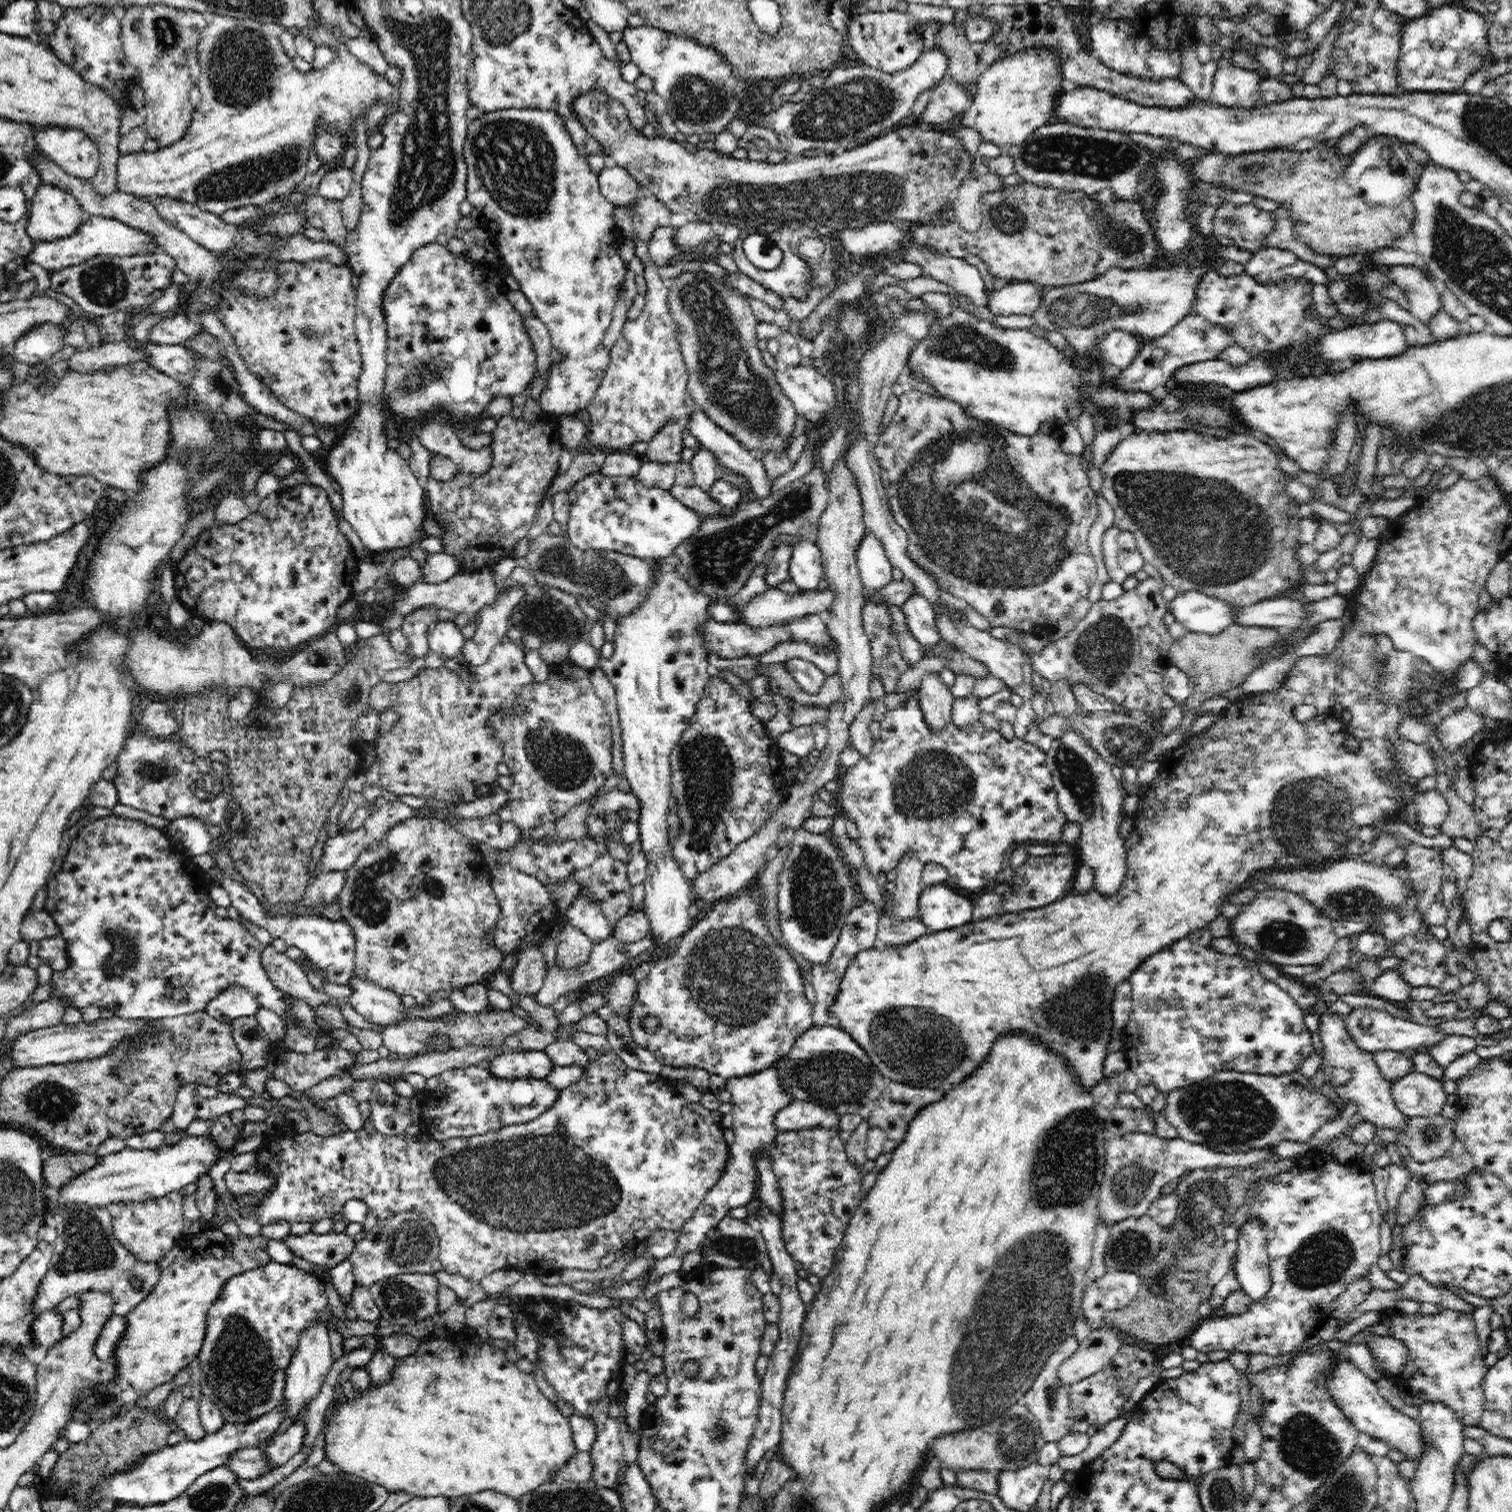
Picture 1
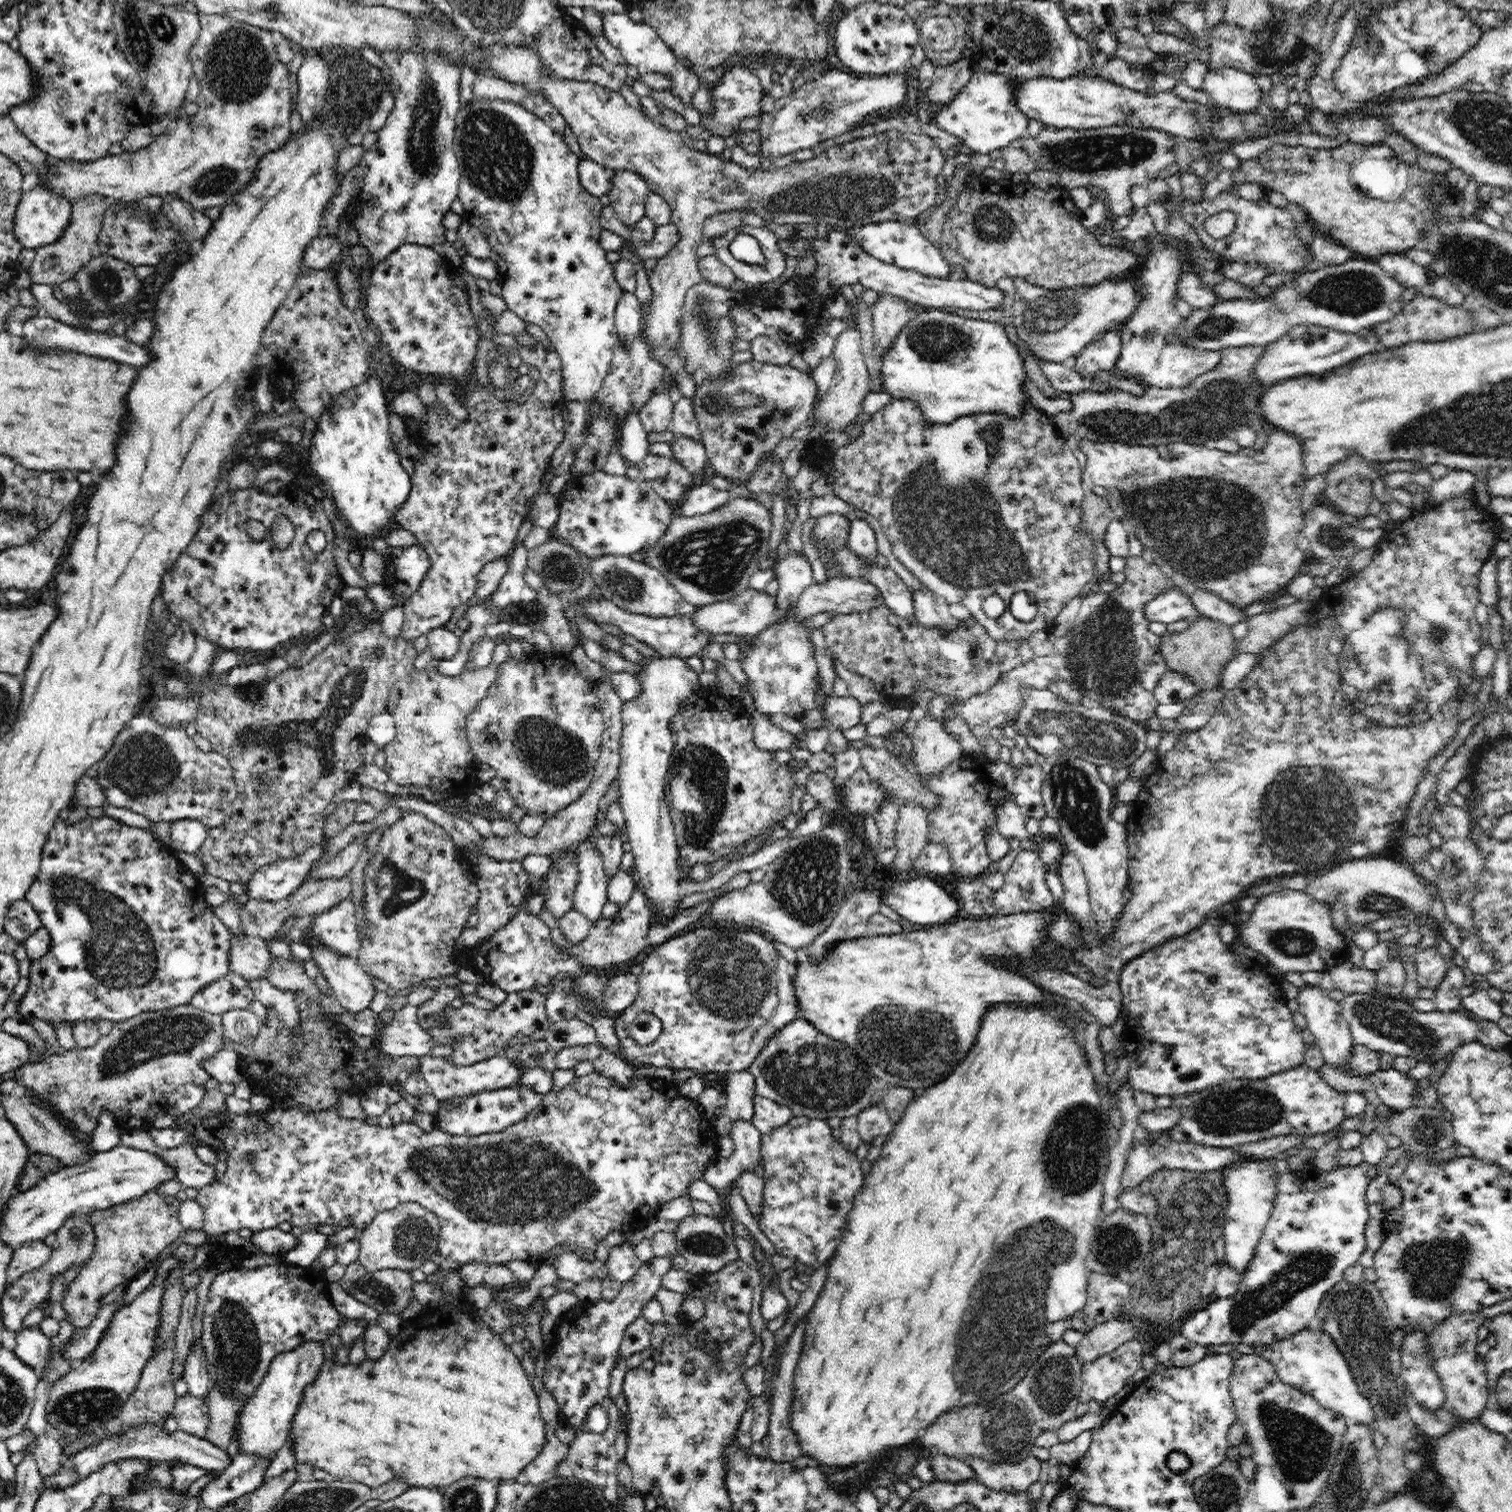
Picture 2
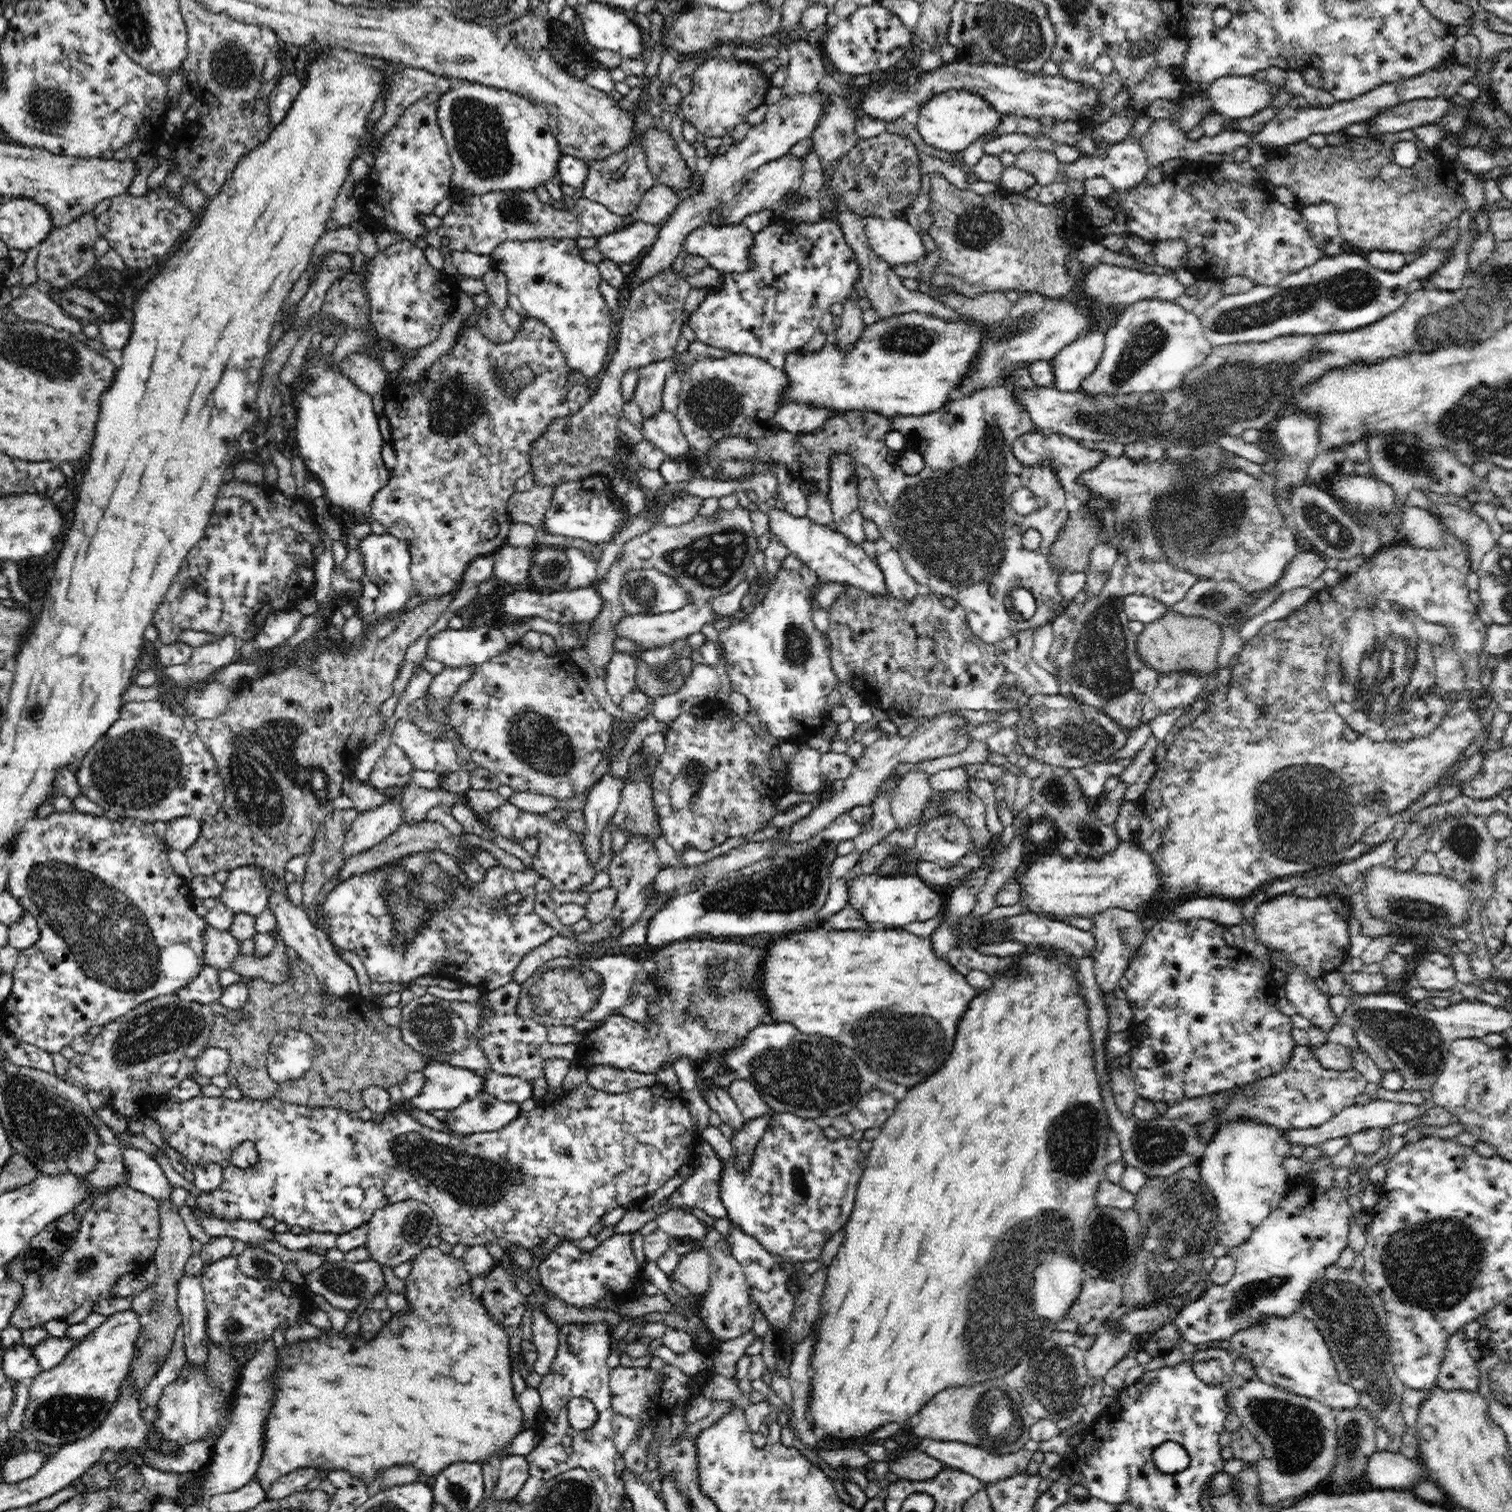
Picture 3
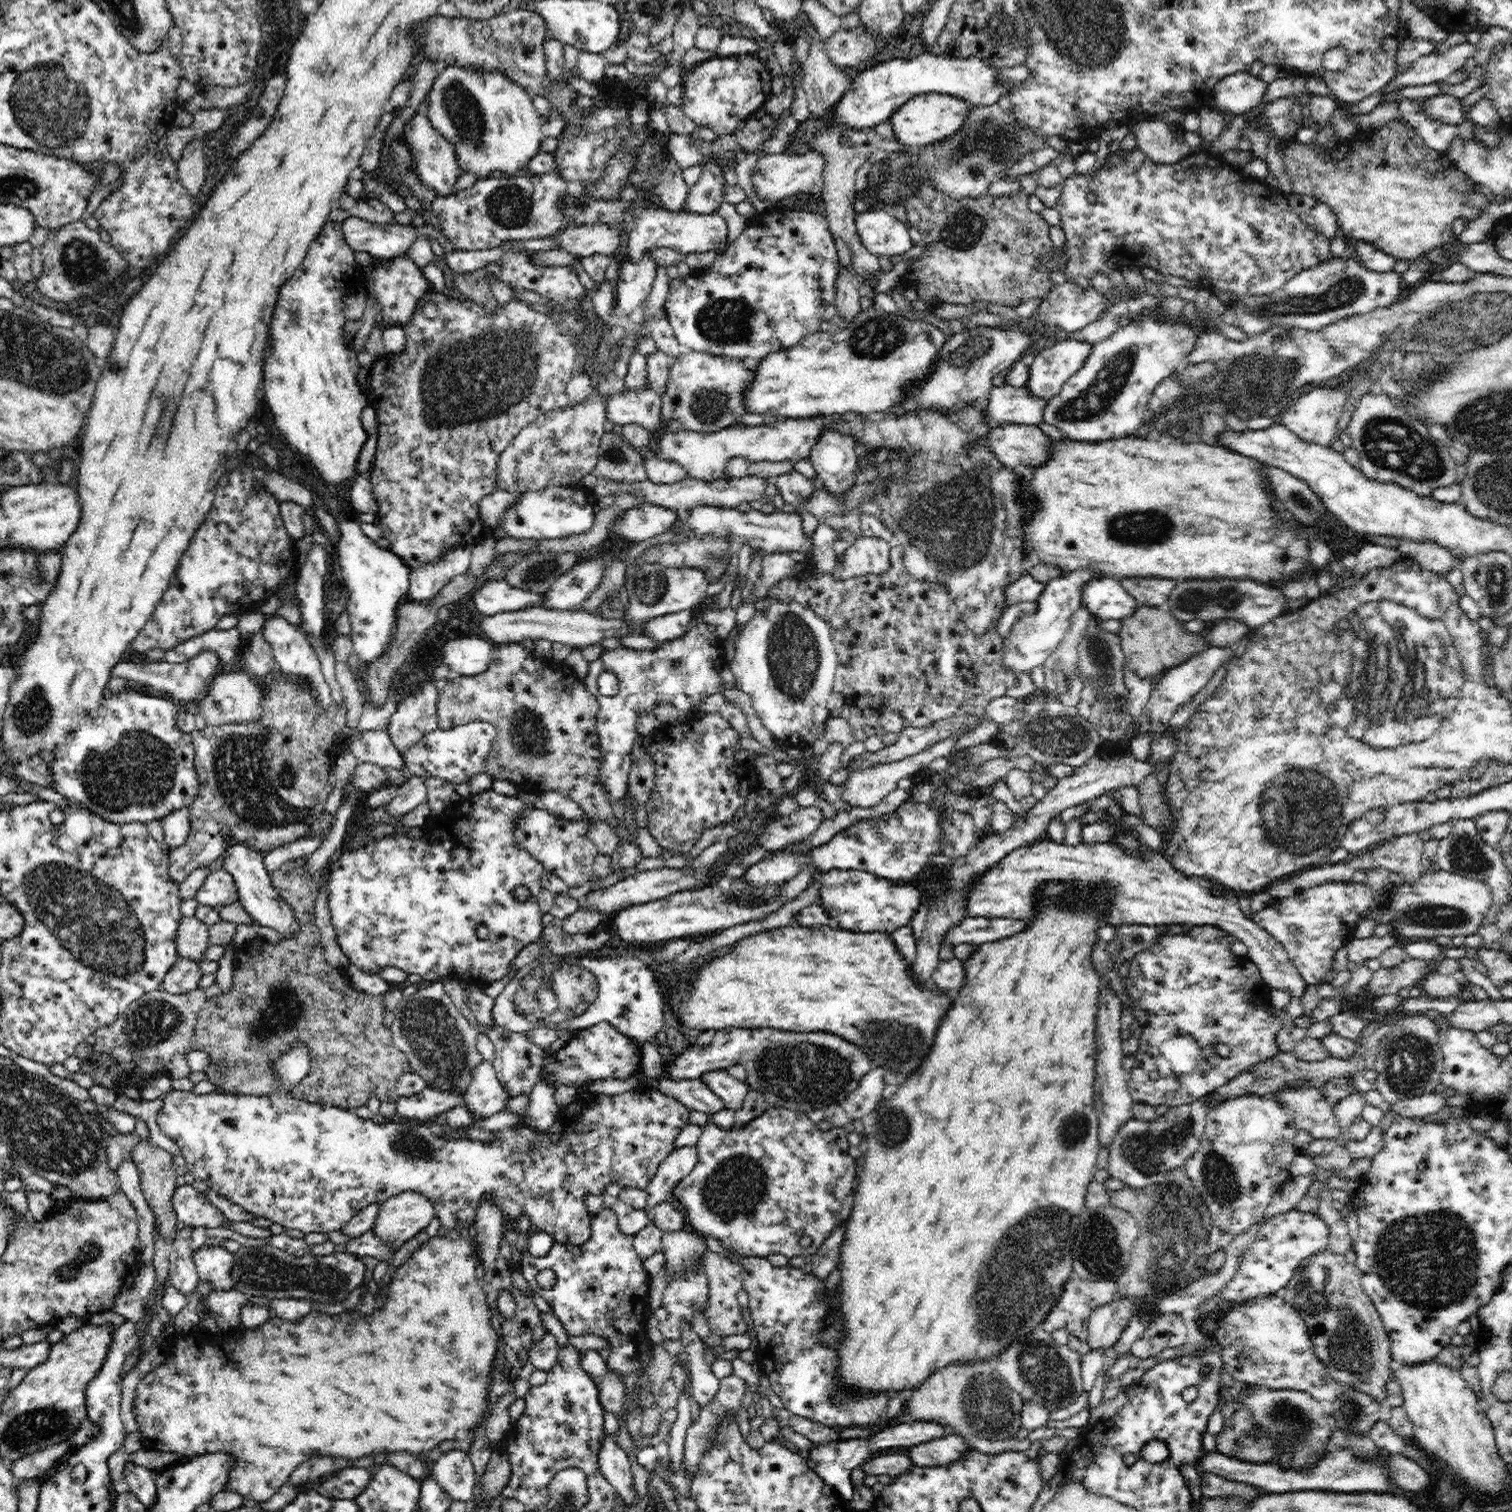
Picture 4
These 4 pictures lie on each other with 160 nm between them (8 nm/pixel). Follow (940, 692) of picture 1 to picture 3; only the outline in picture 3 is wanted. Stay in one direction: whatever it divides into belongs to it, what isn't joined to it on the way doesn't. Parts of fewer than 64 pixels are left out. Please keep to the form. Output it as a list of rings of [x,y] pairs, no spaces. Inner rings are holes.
[[[912,770],[899,780],[889,806],[897,828],[905,828],[922,818],[926,803],[934,792],[928,779],[928,774]]]

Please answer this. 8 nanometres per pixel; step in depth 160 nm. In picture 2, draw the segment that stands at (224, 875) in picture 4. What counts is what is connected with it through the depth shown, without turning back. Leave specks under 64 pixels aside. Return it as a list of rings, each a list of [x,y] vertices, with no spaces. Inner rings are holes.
[[[325,840],[291,859],[267,864],[256,871],[246,884],[246,892],[251,900],[277,902],[290,898],[297,888],[304,884],[312,864],[322,856]]]

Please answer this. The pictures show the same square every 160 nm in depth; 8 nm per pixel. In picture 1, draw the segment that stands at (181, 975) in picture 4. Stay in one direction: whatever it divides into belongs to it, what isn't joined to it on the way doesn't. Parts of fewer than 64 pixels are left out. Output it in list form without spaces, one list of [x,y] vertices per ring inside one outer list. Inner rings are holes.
[[[230,986],[218,994],[205,1009],[210,1016],[231,1024],[240,1016],[252,1016],[260,1008],[257,998],[242,986]]]

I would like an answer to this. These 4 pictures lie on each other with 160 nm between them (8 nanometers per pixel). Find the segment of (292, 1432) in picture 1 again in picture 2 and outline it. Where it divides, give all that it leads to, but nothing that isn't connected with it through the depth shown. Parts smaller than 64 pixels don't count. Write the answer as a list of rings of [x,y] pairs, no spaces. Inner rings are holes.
[[[242,1452],[236,1454],[231,1460],[231,1465],[226,1467],[220,1475],[202,1488],[199,1497],[199,1506],[217,1509],[227,1503],[232,1503],[239,1496],[254,1492],[254,1490],[263,1484],[264,1472],[266,1472],[266,1467],[272,1459],[273,1456],[263,1458],[263,1456],[259,1456],[258,1453],[244,1454]]]

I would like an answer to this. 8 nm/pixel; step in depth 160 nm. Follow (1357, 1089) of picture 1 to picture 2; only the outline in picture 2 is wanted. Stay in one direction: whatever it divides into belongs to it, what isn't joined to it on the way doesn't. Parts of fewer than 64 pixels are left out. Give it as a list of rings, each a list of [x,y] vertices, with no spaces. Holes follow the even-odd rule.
[[[1314,985],[1300,987],[1296,1000],[1299,1012],[1305,1016],[1307,1028],[1314,1035],[1314,1042],[1318,1045],[1325,1062],[1336,1066],[1338,1070],[1350,1074],[1350,1076],[1367,1075],[1367,1073],[1360,1073],[1360,1071],[1354,1073],[1348,1067],[1350,1060],[1352,1060],[1352,1054],[1354,1054],[1354,1042],[1349,1024],[1341,1015],[1340,1003],[1328,997],[1326,991]]]

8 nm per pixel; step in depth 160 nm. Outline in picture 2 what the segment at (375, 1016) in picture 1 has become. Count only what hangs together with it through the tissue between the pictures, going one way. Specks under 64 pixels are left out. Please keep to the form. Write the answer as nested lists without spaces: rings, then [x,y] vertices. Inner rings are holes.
[[[307,935],[303,941],[311,948],[313,962],[322,971],[331,992],[343,1008],[351,1013],[370,1010],[370,1002],[376,990],[357,957],[333,954],[324,946],[315,946]]]

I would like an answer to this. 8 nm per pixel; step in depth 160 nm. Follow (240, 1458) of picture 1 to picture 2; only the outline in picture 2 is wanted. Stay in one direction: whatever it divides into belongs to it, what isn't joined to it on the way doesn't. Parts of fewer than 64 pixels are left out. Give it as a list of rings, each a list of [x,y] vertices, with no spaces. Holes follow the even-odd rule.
[[[146,1424],[146,1426],[140,1426],[140,1428],[132,1428],[128,1434],[120,1436],[120,1438],[102,1440],[100,1444],[96,1444],[92,1448],[86,1448],[79,1454],[66,1457],[54,1474],[43,1477],[43,1488],[64,1488],[66,1485],[90,1476],[92,1472],[100,1470],[106,1463],[124,1458],[141,1458],[142,1460],[151,1460],[151,1462],[160,1462],[160,1464],[164,1462],[185,1462],[198,1468],[204,1468],[207,1471],[220,1472],[231,1465],[231,1460],[226,1455],[226,1448],[218,1448],[215,1444],[203,1438],[189,1435],[180,1429],[169,1432],[165,1427],[157,1428],[157,1426]]]

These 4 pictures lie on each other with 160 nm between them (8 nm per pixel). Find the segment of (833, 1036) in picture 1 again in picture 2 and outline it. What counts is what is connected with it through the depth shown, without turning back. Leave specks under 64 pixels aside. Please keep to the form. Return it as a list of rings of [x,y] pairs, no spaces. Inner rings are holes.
[[[794,1019],[780,1028],[772,1036],[767,1047],[760,1052],[760,1056],[751,1064],[750,1071],[754,1077],[755,1094],[772,1100],[794,1112],[796,1116],[828,1121],[832,1117],[845,1118],[850,1114],[857,1114],[866,1108],[870,1097],[878,1087],[879,1079],[871,1074],[867,1066],[858,1058],[856,1050],[851,1046],[834,1040],[820,1032],[811,1021]]]

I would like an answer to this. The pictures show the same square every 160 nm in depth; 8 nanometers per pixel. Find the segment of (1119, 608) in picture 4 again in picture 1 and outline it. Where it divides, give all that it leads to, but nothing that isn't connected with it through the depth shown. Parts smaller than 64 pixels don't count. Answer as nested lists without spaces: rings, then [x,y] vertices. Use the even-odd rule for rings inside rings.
[[[1186,591],[1183,594],[1178,593],[1176,597],[1167,604],[1168,610],[1174,615],[1176,619],[1175,622],[1180,623],[1188,631],[1194,633],[1204,633],[1208,635],[1222,635],[1225,630],[1228,630],[1228,626],[1232,624],[1239,624],[1239,622],[1234,623],[1238,616],[1238,607],[1228,604],[1225,599],[1218,596],[1208,596],[1207,593],[1202,593],[1198,591]]]

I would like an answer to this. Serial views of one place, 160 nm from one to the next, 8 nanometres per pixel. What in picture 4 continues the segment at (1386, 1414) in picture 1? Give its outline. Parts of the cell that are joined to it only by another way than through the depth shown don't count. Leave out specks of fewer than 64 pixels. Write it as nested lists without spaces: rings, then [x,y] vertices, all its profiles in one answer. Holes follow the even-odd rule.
[[[1282,1297],[1252,1299],[1248,1304],[1236,1306],[1222,1318],[1218,1331],[1209,1337],[1223,1346],[1224,1368],[1233,1377],[1248,1385],[1259,1385],[1282,1391],[1290,1389],[1312,1395],[1317,1401],[1334,1402],[1342,1394],[1341,1384],[1332,1379],[1327,1365],[1316,1356],[1307,1323]]]

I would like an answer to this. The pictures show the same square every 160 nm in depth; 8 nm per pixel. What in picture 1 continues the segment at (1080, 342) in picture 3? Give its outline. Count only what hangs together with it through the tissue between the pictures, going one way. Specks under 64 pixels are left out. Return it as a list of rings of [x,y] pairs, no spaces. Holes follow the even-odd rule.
[[[1117,330],[1100,338],[1095,351],[1105,363],[1123,369],[1135,359],[1141,346],[1135,333]]]

